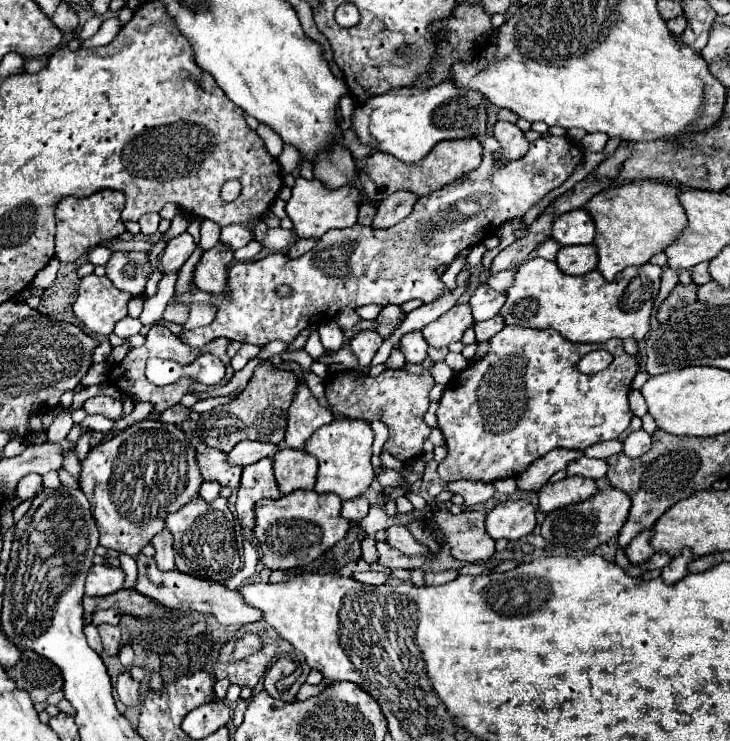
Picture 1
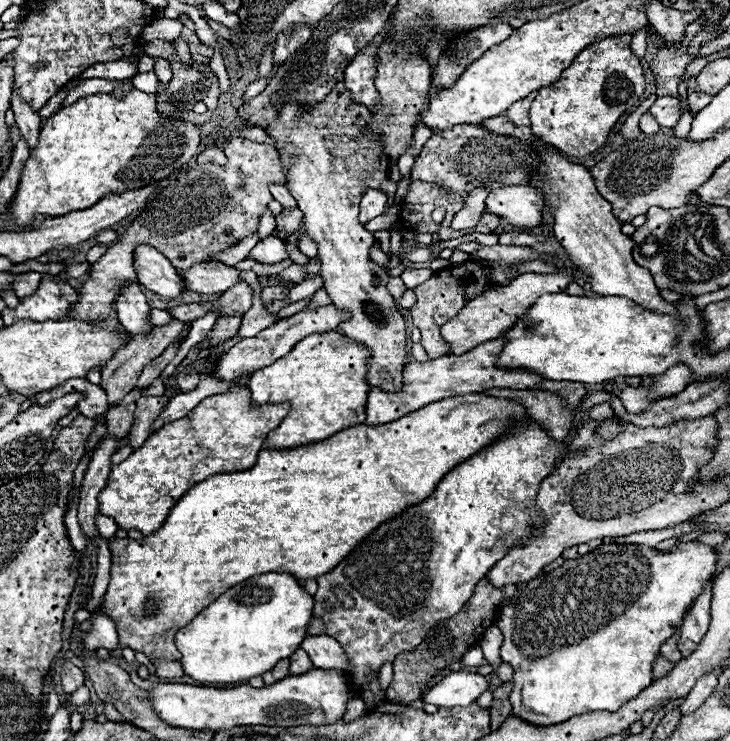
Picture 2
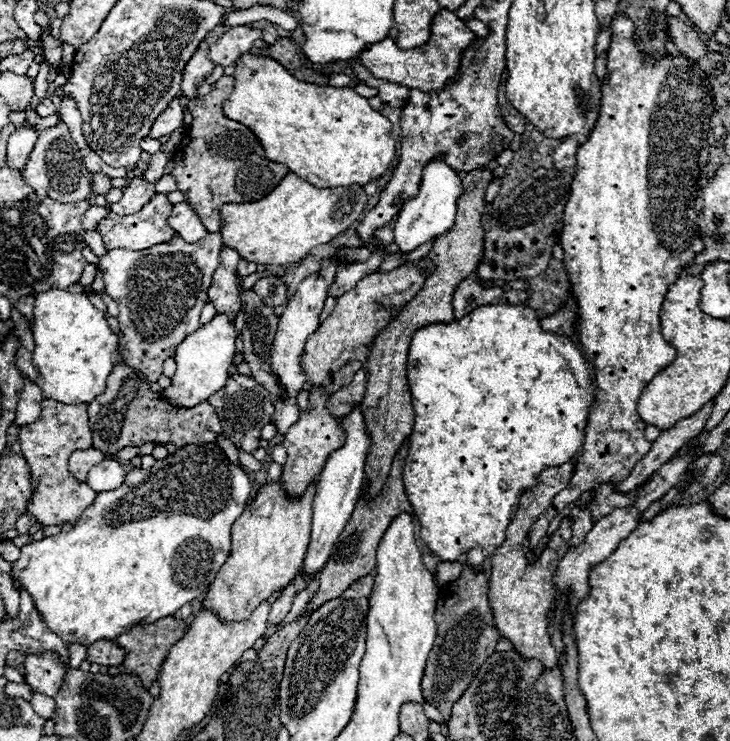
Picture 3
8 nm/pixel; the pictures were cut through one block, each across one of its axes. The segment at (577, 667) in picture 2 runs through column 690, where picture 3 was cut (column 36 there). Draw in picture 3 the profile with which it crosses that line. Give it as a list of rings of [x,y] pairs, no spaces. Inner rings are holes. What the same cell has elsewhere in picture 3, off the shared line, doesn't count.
[[[188,444],[182,446],[178,452],[168,454],[164,460],[156,460],[156,464],[148,470],[132,470],[126,474],[124,482],[120,488],[110,490],[110,492],[100,492],[94,500],[94,504],[82,512],[80,520],[76,522],[68,522],[62,526],[62,532],[56,536],[46,536],[40,542],[32,542],[26,544],[20,554],[20,558],[16,562],[12,562],[14,570],[12,570],[12,578],[16,578],[24,588],[28,588],[38,612],[42,614],[42,620],[46,622],[46,626],[56,632],[62,640],[66,640],[68,644],[82,644],[82,646],[90,646],[96,640],[114,640],[116,636],[128,632],[134,624],[148,624],[148,622],[156,622],[160,618],[172,616],[180,606],[188,604],[190,600],[198,598],[214,580],[216,572],[222,568],[222,564],[228,560],[230,556],[230,528],[236,522],[236,518],[244,512],[246,502],[250,498],[252,492],[252,480],[248,478],[248,474],[242,470],[242,466],[234,466],[230,464],[230,460],[224,456],[224,450],[216,444],[206,444],[206,446],[196,446],[196,444]]]

